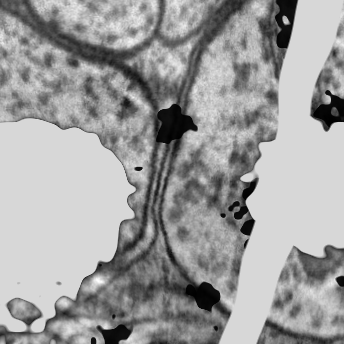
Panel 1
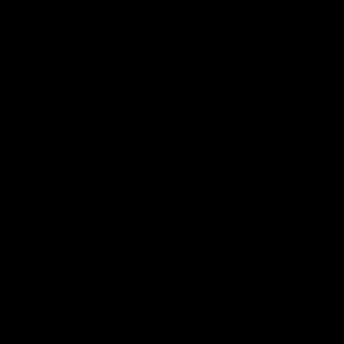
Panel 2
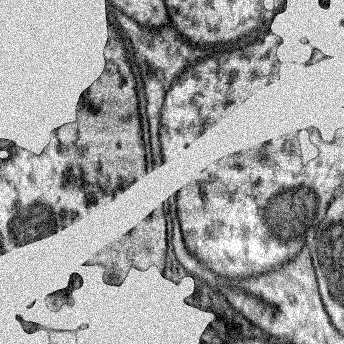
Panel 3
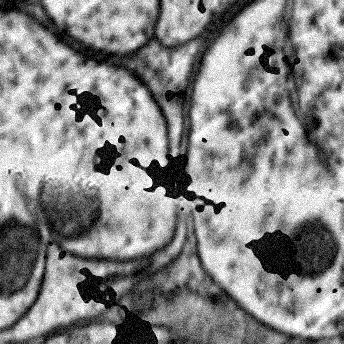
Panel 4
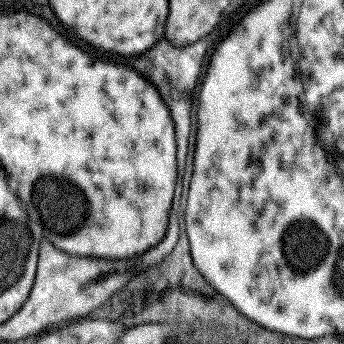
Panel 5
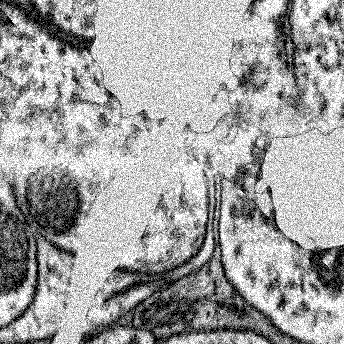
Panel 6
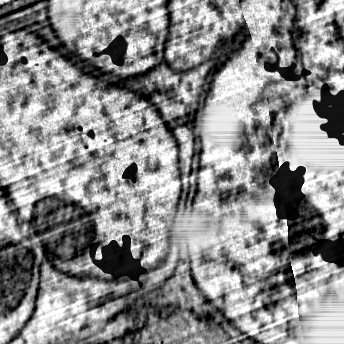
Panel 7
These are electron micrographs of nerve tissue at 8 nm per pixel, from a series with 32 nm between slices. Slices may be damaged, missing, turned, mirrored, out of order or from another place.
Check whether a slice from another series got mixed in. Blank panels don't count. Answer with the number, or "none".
none

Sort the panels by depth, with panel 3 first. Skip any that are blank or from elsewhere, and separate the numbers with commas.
3, 6, 1, 5, 4, 7

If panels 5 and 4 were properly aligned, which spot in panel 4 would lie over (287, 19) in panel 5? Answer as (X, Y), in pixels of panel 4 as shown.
(279, 18)

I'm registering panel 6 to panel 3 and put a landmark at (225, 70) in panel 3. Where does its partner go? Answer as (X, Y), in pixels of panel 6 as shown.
(79, 66)

